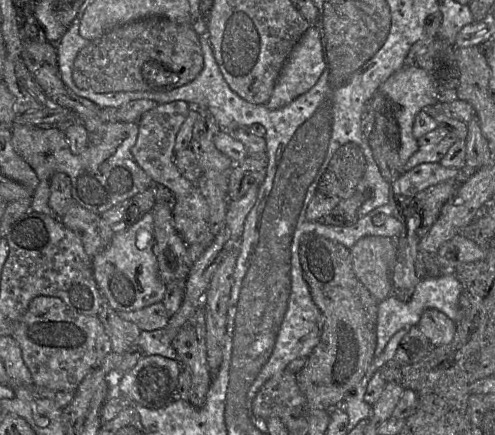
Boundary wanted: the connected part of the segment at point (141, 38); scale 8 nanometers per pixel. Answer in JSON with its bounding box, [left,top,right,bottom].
[72,16,203,93]

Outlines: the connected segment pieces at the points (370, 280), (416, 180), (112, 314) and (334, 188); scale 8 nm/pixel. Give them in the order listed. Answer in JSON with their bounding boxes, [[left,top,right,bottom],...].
[[351,236,397,301],[391,162,459,197],[98,296,140,354],[317,143,366,200]]

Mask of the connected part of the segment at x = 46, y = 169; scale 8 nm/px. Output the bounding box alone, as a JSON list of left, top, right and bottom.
[12,122,154,216]

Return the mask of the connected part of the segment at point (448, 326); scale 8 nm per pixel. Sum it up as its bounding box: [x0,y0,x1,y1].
[418,309,456,347]

